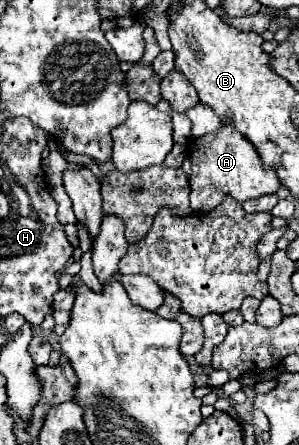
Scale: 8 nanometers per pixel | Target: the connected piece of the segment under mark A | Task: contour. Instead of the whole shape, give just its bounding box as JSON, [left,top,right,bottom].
[190,125,280,213]

